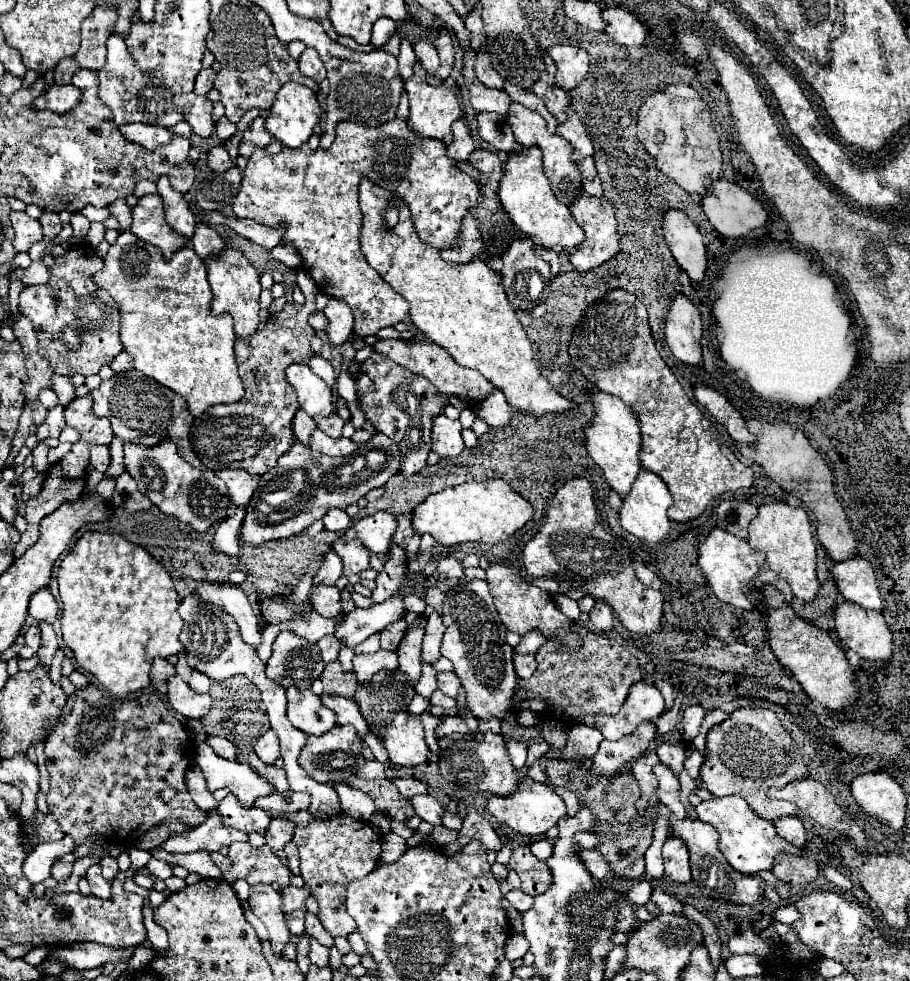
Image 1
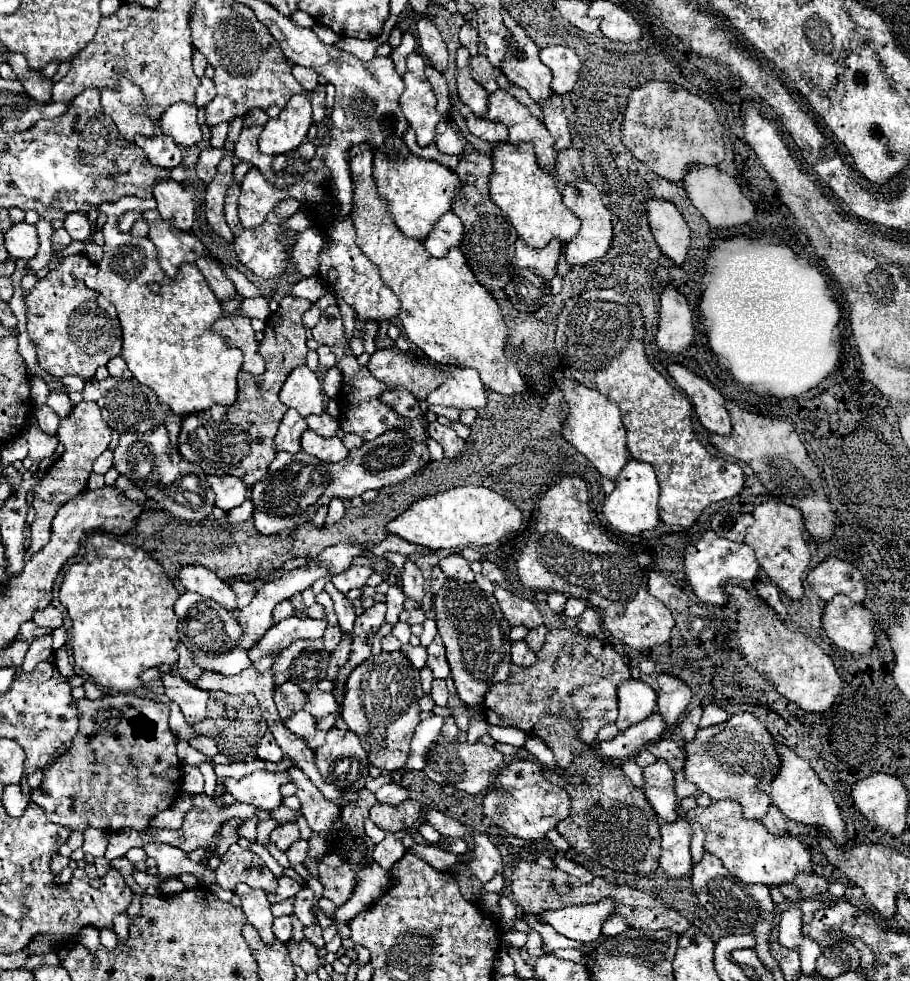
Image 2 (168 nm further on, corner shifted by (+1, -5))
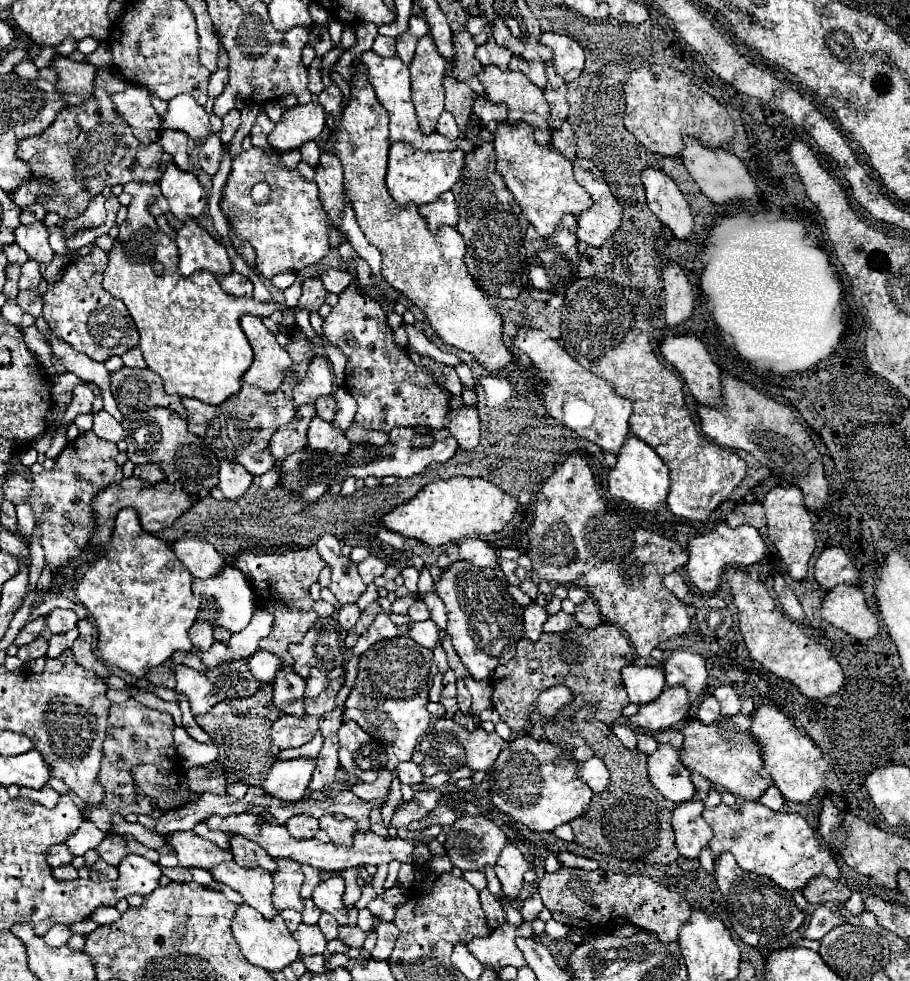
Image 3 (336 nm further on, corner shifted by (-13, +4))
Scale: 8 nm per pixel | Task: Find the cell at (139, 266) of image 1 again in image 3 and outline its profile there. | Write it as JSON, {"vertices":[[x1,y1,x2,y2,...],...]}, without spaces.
{"vertices":[[138,193,136,199,128,205,128,217,124,225,120,225,120,233,108,253,108,269,104,273,104,289,124,301,128,307,130,317,136,323,136,329,140,333,140,349,144,353,144,359,148,363,148,369,160,375,164,383,164,391,176,393,180,397,196,397,198,401,206,405,218,405,226,401,228,397,236,395,242,387,242,375,248,371,254,355,248,339,244,333,236,333,236,323,242,315,256,315,256,317,268,317,276,309,282,309,278,303,258,303,254,299,238,299,222,291,216,277,208,271,200,271,200,285,196,285,192,279,186,279,178,271,178,247,176,243,166,237,154,217,148,213,146,205,148,199,156,199,160,193]]}

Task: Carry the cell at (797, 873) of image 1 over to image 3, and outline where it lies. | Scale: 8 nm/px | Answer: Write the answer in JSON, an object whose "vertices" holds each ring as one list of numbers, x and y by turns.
{"vertices":[[816,877,806,885,802,895,812,905,824,905,824,903,840,905,840,903,846,903,850,899,852,891,846,885,842,885,840,881,832,881,832,879,826,879,826,877]]}

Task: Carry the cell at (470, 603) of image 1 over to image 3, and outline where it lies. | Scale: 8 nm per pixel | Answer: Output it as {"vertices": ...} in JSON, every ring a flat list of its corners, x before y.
{"vertices":[[456,561,440,573,434,593,448,609,448,635,474,679,488,679,500,663,508,663,514,657,516,643,524,635,522,607,508,593,494,569,480,569,468,561]]}

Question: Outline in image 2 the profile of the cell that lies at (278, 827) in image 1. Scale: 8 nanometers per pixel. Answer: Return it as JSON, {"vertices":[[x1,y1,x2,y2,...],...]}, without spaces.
{"vertices":[[294,822,280,824,280,826,276,826,276,828,270,832,270,842,272,842,278,850,282,850,282,852,286,852,296,840,300,840,300,832,298,832,298,826,296,826]]}

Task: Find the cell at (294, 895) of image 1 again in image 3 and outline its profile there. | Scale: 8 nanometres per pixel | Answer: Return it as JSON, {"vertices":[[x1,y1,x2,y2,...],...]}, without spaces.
{"vertices":[[330,877,328,881,322,881,314,889,312,899,314,899,316,907,334,915,340,925,348,925,348,907,344,905,342,895,344,895,344,879,342,877]]}

